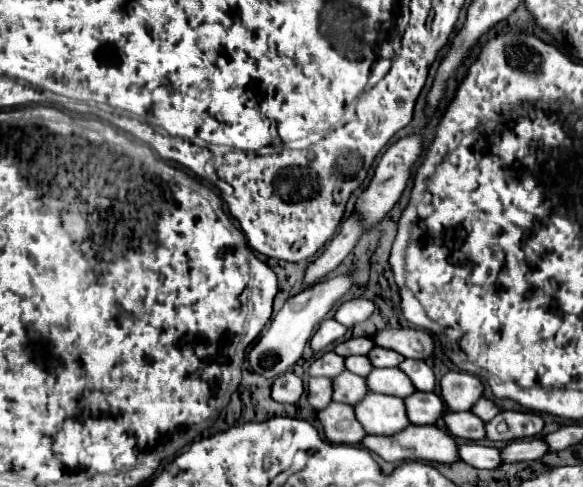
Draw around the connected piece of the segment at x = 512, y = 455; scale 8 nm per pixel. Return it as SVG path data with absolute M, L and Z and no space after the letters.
M536 437L536 439L520 439L520 441L512 441L502 449L502 463L518 463L518 461L534 461L540 459L542 455L548 453L546 443Z

